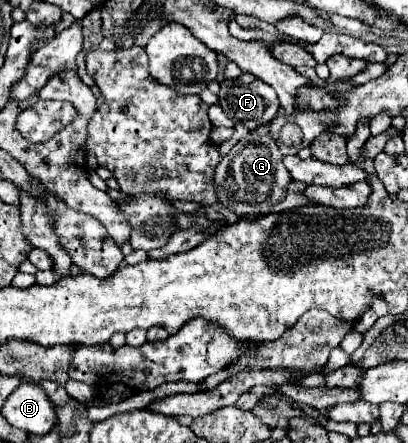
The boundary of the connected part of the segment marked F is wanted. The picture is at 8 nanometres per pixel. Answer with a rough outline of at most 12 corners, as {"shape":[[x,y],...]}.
{"shape":[[248,73],[222,81],[224,113],[250,131],[282,109],[274,89]]}

